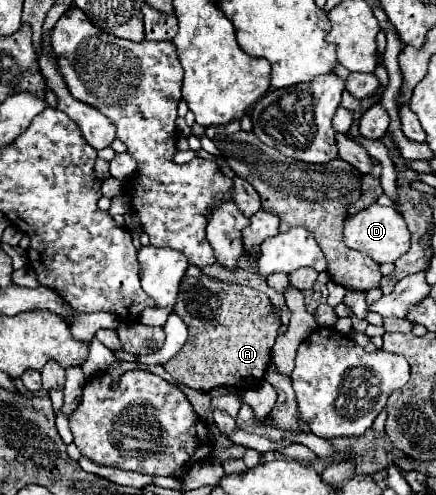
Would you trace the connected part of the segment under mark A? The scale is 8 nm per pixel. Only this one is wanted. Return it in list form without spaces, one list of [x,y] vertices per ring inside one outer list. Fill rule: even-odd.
[[[185,274],[173,312],[189,326],[189,336],[185,346],[165,364],[165,370],[177,382],[201,392],[228,386],[239,390],[255,386],[255,381],[264,379],[281,326],[269,302],[269,296],[259,290],[209,276],[195,278]]]

